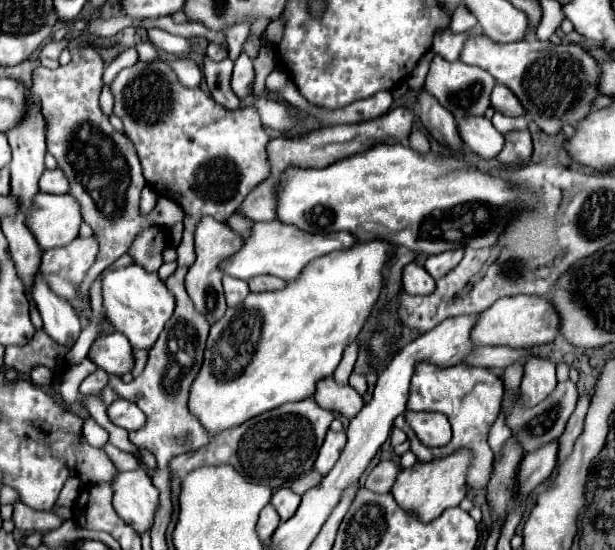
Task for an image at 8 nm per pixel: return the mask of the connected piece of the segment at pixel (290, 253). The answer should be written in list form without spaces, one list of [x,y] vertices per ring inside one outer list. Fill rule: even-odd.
[[[280,220],[272,222],[256,222],[252,228],[252,236],[244,240],[244,246],[236,256],[230,256],[220,268],[228,276],[236,276],[240,280],[250,280],[260,274],[278,276],[286,282],[296,280],[300,272],[316,258],[336,252],[336,250],[348,250],[354,244],[358,244],[358,238],[350,232],[332,232],[332,234],[308,234],[292,224],[284,224]]]

